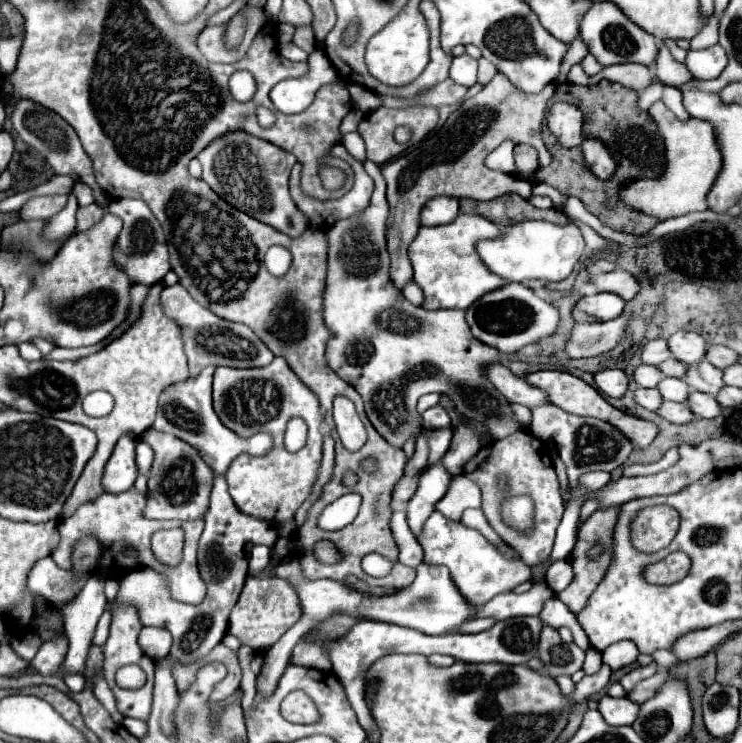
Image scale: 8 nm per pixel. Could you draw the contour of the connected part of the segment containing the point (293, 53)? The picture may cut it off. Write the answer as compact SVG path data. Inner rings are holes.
M293 42L291 44L281 44L279 54L283 54L291 62L305 62L309 58L309 54L305 50L301 50L299 46L295 46Z

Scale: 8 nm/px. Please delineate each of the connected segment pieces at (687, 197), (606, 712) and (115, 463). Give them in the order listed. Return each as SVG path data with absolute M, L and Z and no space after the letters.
M655 102L649 108L649 114L653 114L653 120L657 120L661 128L661 136L665 138L665 176L659 180L635 180L633 184L627 184L627 188L621 188L621 198L631 208L639 208L661 220L707 210L707 194L723 166L713 124L699 118L679 120L663 102Z
M605 696L599 702L599 712L611 726L631 726L633 720L637 720L639 716L639 704L635 704L629 698Z
M123 436L117 442L113 456L105 466L105 476L103 476L105 492L125 492L129 486L133 486L137 478L135 444L137 444L137 438L133 436Z

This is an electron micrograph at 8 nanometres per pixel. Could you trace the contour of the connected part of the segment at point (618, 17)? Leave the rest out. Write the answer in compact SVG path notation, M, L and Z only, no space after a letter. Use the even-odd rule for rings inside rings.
M595 2L589 8L589 12L581 20L581 36L579 38L585 40L585 44L589 46L589 52L603 66L621 64L621 62L637 62L637 64L651 66L657 56L657 48L659 48L655 38L651 34L647 34L643 28L639 28L635 22L631 22L619 10L619 6L615 6L613 2Z

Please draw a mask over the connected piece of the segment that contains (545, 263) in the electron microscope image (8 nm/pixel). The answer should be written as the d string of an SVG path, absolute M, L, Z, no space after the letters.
M527 220L505 228L505 236L501 240L483 240L477 244L477 252L481 260L485 260L487 268L501 276L505 282L561 282L575 270L575 264L585 252L585 242L581 230L573 222L567 226L557 226L541 220Z

